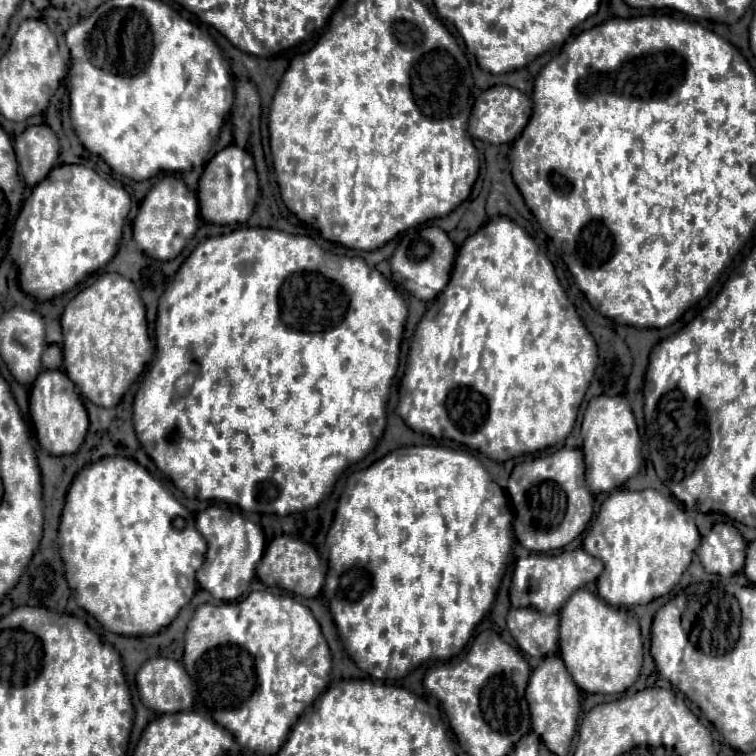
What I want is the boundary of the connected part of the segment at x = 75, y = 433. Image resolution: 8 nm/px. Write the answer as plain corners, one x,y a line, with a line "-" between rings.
44,370
36,378
30,393
30,416
36,428
38,442
44,450
54,456
74,454
86,436
88,430
88,414
74,390
72,380
60,370

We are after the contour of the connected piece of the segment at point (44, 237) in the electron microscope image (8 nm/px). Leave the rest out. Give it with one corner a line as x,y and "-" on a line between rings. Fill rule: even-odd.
62,164
56,166
46,180
42,180
32,190
30,196
30,238
20,250
20,288
22,292
34,296
40,302
52,300
68,290
72,290
78,282
82,282
88,274
106,266
116,254
122,238
122,226
130,212
130,194
122,186
112,186
104,178
100,178
92,168
80,164

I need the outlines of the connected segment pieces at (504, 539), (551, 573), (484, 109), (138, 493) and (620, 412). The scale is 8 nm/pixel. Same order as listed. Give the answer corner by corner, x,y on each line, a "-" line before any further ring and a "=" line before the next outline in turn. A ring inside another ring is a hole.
406,446
390,452
388,456
374,462
365,470
352,474
338,502
332,528
326,536
326,546
330,550
328,562
334,564
336,578
330,580
326,574
322,596
328,600
330,612
338,628
338,636
344,642
344,648
356,666
374,678
398,680
404,678
420,662
448,660
460,654
468,644
468,640
473,638
476,624
483,619
486,610
492,606
496,598
496,586
498,586
496,576
504,574
506,560
512,552
513,517
513,509
505,490
490,478
480,460
464,450
452,450
445,446
=
584,548
562,554
530,554
516,562
510,588
511,605
514,608
526,608
528,604
534,606
538,612
558,614
568,596
574,590
586,586
588,582
594,582
602,570
604,564
598,558
584,552
=
512,86
488,88
482,92
482,96
475,100
472,116
468,122
468,134
472,138
480,138
490,144
511,144
520,136
524,126
528,124
532,110
532,100
524,92
520,92
=
106,456
90,466
86,466
84,470
80,470
68,490
66,496
66,504
64,504
64,512
62,512
62,520
60,520
60,530
58,530
58,544
60,544
60,554
62,560
66,564
66,580
72,592
76,592
76,602
88,612
92,614
106,630
114,632
114,634
122,634
122,636
144,636
144,634
158,634
162,628
166,628
182,610
182,606
186,606
194,592
196,592
196,570
202,564
202,552
206,550
206,544
200,536
200,532
194,526
194,516
188,512
188,522
186,522
186,508
174,498
171,491
152,474
140,466
136,460
132,458
124,458
124,456
=
596,396
588,402
584,422
584,460
586,460
586,484
594,494
612,492
620,488
628,478
636,476
642,464
640,456
640,434
636,420
630,408
630,402
624,396

